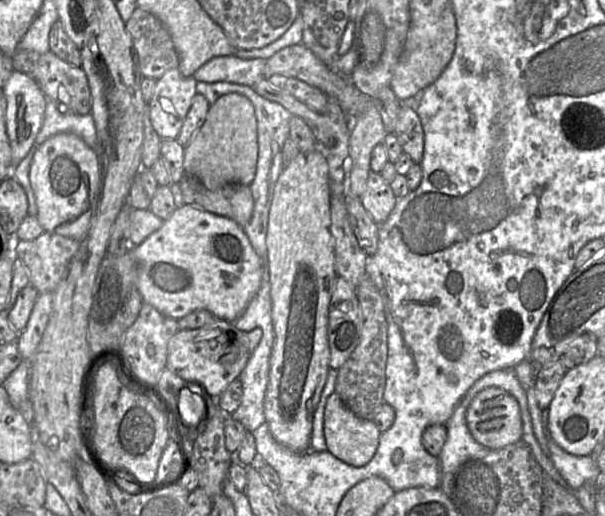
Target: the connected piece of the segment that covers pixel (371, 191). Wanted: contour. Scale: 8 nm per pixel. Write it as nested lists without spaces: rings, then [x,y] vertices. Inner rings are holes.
[[[371,171],[366,182],[366,189],[360,197],[365,210],[377,224],[382,224],[397,203],[391,187],[379,173]]]

